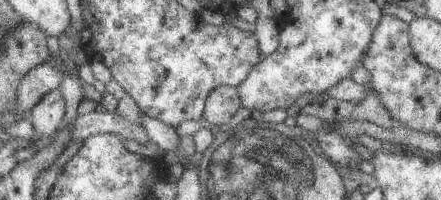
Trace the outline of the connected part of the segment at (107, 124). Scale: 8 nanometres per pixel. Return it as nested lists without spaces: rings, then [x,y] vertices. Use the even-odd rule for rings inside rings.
[[[93,110],[87,115],[78,117],[71,127],[71,141],[83,141],[93,135],[116,134],[124,139],[141,144],[152,142],[146,128],[135,121],[125,119],[119,113]]]

